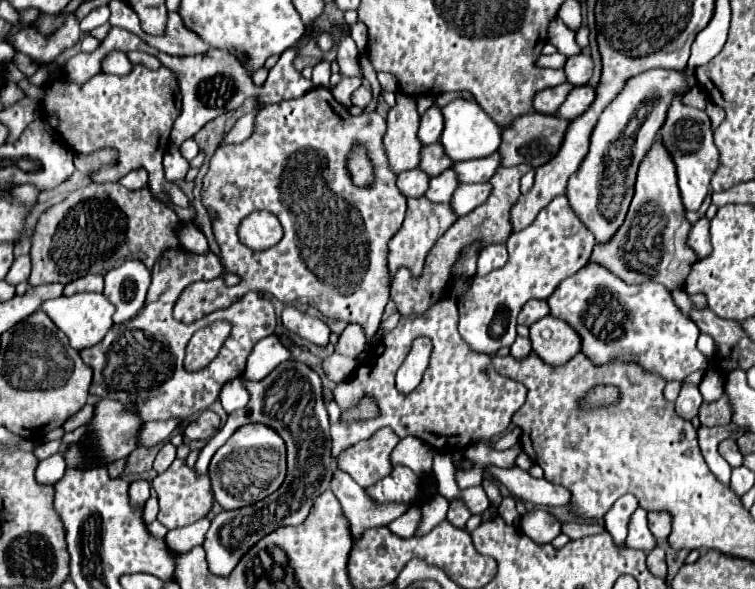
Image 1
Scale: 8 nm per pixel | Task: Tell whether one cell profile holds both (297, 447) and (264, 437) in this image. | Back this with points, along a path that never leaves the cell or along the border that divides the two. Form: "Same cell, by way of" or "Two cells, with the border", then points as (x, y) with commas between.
Two cells, with the border (238, 430), (248, 424), (265, 424), (272, 428), (272, 430), (275, 430), (280, 435), (280, 438), (284, 440), (287, 448), (287, 473)

